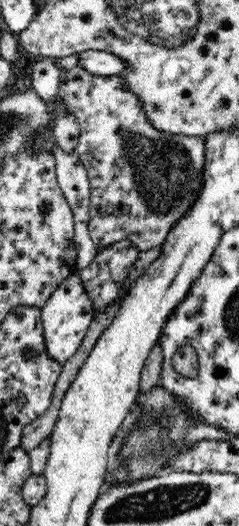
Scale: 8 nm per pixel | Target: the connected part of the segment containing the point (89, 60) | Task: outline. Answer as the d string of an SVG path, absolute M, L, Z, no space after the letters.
M87 50L78 53L78 66L96 76L122 76L127 69L126 61L106 50Z

